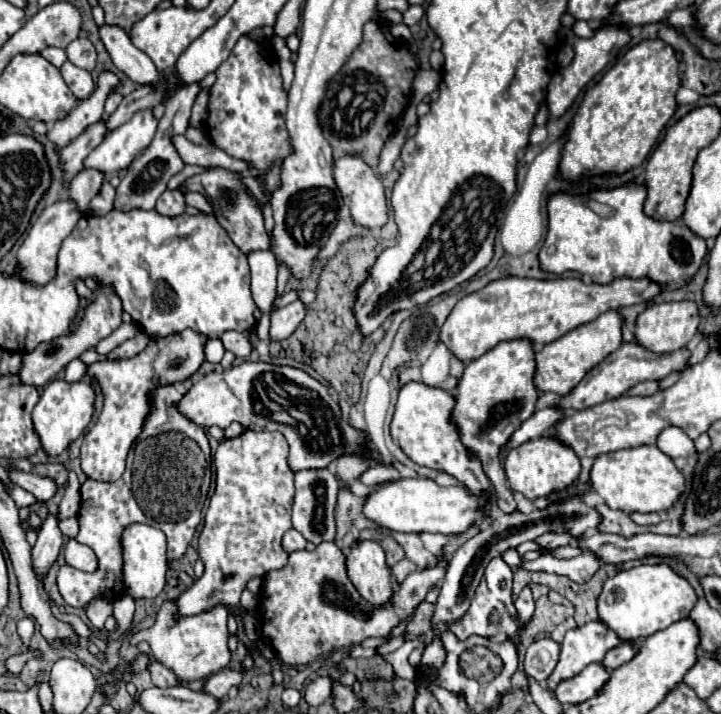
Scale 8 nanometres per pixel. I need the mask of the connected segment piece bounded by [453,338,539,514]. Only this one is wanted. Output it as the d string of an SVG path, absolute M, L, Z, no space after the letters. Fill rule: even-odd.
M507 340L485 352L481 358L467 362L465 372L457 386L457 404L453 408L453 420L461 432L461 442L477 454L485 474L493 480L497 506L503 514L513 514L517 504L509 488L505 488L503 466L497 458L499 448L509 440L513 430L523 424L533 412L539 398L535 386L535 346L531 340Z

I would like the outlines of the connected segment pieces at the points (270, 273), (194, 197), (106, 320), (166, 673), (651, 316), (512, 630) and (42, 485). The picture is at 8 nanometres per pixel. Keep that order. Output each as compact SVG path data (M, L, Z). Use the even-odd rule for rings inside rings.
M263 250L263 252L249 254L249 266L251 266L251 294L257 308L263 312L255 330L259 340L269 344L271 340L267 338L267 326L269 326L269 314L271 314L271 304L273 304L275 286L277 286L275 284L277 262L269 250Z
M180 185L179 190L183 193L187 205L193 206L206 214L213 214L211 204L203 195L190 192L183 185Z
M99 286L97 292L95 292L97 300L91 302L87 308L85 308L85 316L83 320L79 322L79 326L69 334L69 336L63 336L63 338L55 338L51 342L43 342L39 344L33 352L27 352L23 354L23 362L21 362L21 372L19 372L19 378L21 382L25 384L33 384L37 388L45 386L51 378L57 376L59 370L63 370L73 358L81 356L85 350L89 348L95 348L97 342L101 342L103 338L111 336L119 326L121 326L121 300L111 292L111 288L103 288Z
M159 662L151 664L149 672L151 672L151 680L153 680L153 684L155 684L157 688L169 688L169 686L177 686L177 684L179 684L179 678L177 678L169 668L165 668L165 666L159 664Z
M667 302L667 304L649 304L637 318L635 340L651 352L667 354L679 348L685 348L689 340L697 334L701 324L699 306L695 302Z
M493 558L489 562L489 566L485 568L483 580L481 580L481 584L479 584L479 588L477 588L477 592L473 596L469 612L459 622L451 624L449 630L453 630L453 634L459 640L467 640L469 636L477 634L477 636L485 636L485 638L505 638L505 640L515 642L515 646L519 648L521 646L521 626L519 626L519 620L515 618L515 606L513 606L511 588L513 588L513 572L511 572L511 568L501 558ZM493 612L499 612L499 616L501 616L501 620L497 624L489 624L489 620L487 620Z
M15 466L7 468L7 476L15 486L21 486L23 490L31 492L37 500L49 500L57 490L57 484L51 478L41 478L33 472L23 472Z

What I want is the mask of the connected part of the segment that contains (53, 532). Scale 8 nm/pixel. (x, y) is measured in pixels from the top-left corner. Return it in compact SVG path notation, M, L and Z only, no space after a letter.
M47 514L41 530L37 532L37 544L33 546L33 566L37 572L37 578L43 578L49 570L49 566L57 560L57 554L63 546L63 534L59 530L59 516Z

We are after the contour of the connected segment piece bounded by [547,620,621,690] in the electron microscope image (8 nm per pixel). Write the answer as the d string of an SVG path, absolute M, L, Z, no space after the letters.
M599 620L569 630L561 642L561 658L547 680L547 688L553 690L561 680L575 676L591 662L601 662L605 652L619 644L621 638Z

